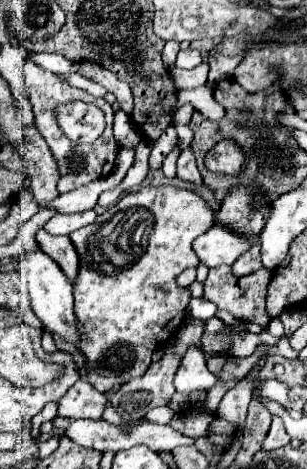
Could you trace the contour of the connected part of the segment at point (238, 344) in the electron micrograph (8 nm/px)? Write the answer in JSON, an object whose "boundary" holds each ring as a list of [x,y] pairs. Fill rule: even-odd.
{"boundary":[[[261,332],[261,334],[237,334],[235,340],[233,340],[231,350],[233,350],[235,356],[251,356],[255,352],[257,344],[261,344],[261,342],[277,344],[279,338],[271,336],[269,332]]]}

